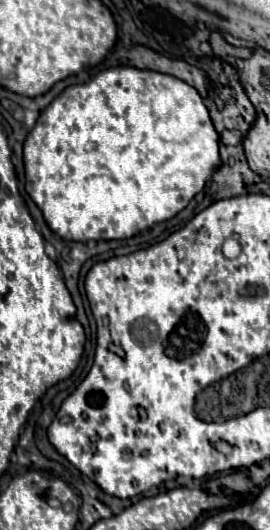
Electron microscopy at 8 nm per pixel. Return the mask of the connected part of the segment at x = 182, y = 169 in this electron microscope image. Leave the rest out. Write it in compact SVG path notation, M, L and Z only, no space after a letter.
M115 67L115 69L101 71L93 81L89 81L85 85L67 87L59 97L55 97L53 103L45 111L41 111L35 127L29 131L25 145L23 145L23 159L25 159L25 189L31 195L31 199L35 201L35 205L41 209L47 225L59 237L63 237L65 241L79 241L79 243L131 239L137 233L149 229L157 223L173 219L205 187L207 179L219 165L219 137L211 123L209 111L207 111L201 95L191 85L187 85L185 81L181 81L177 77L155 73L155 71L141 71L141 69L133 69L133 67Z

